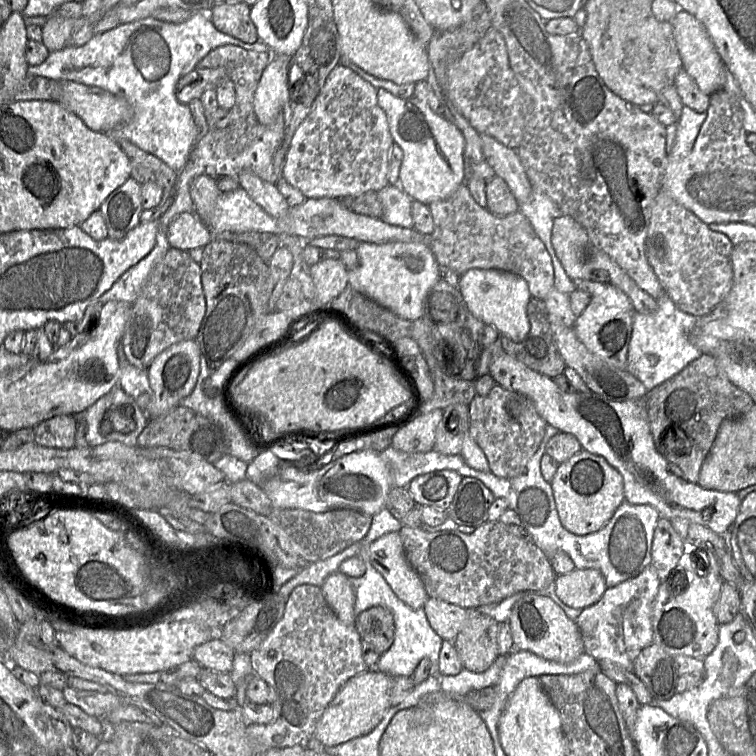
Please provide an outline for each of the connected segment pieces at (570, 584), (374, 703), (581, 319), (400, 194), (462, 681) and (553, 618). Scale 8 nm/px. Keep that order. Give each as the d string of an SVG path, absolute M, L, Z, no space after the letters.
M575 569L555 579L556 595L564 604L575 609L597 603L607 588L603 574L597 569Z
M377 669L350 678L325 709L312 738L323 747L332 747L370 733L391 707L391 678Z
M585 279L575 283L591 297L588 306L576 319L574 329L577 337L593 354L617 368L627 369L628 348L635 312L630 298L611 282L604 283Z
M388 184L377 193L383 207L381 218L385 222L404 228L413 227L413 199L404 190L397 185Z
M499 655L495 662L482 673L462 669L457 675L442 676L441 689L452 698L462 699L469 691L493 687L499 680L506 658L507 655Z
M524 592L514 604L508 621L514 642L514 651L529 651L547 660L569 663L585 652L581 632L550 597L535 592Z

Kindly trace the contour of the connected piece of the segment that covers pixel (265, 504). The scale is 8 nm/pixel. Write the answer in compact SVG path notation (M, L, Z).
M248 479L231 484L232 503L254 512L269 516L273 510L270 499L263 489Z

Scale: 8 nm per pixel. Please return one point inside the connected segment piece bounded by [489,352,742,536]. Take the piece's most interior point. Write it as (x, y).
(619, 431)

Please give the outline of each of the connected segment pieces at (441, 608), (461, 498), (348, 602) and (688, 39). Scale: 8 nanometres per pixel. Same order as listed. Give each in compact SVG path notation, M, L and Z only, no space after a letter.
M432 597L428 598L423 610L433 630L443 640L451 642L467 621L478 613L474 609L466 609Z
M463 477L447 510L448 517L458 525L477 528L488 521L488 511L496 497L481 481Z
M335 571L325 579L320 588L337 618L344 624L355 625L355 591L349 577Z
M679 10L671 20L674 40L681 58L682 69L695 81L701 92L711 96L723 89L726 81L726 68L708 32L693 15Z

